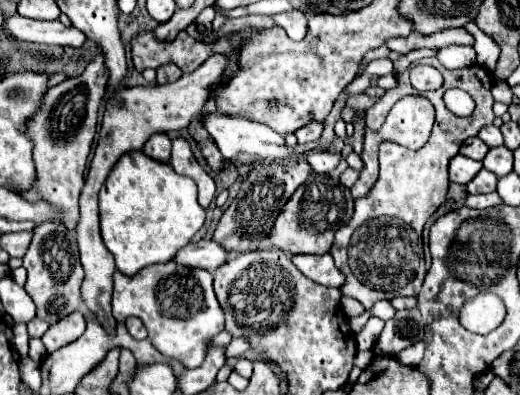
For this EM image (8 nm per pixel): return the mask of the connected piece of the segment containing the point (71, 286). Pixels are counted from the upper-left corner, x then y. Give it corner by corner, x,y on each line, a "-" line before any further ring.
42,222
32,232
32,242
24,254
24,268
28,270
26,292
36,304
36,316
46,320
48,324
56,324
64,316
84,310
84,300
80,296
80,284
84,278
84,270
80,264
76,234
68,230
62,222

